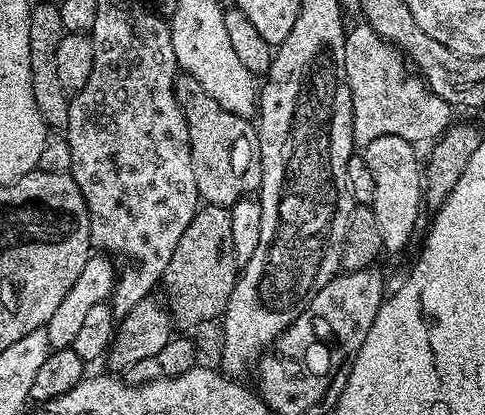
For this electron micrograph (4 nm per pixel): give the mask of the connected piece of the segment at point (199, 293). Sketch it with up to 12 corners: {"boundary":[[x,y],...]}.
{"boundary":[[203,206],[162,274],[179,328],[217,320],[240,274],[225,207]]}

